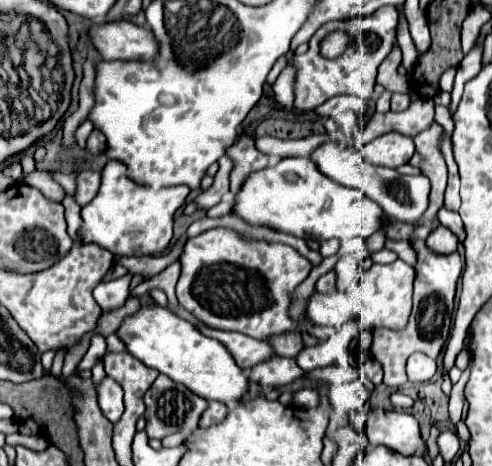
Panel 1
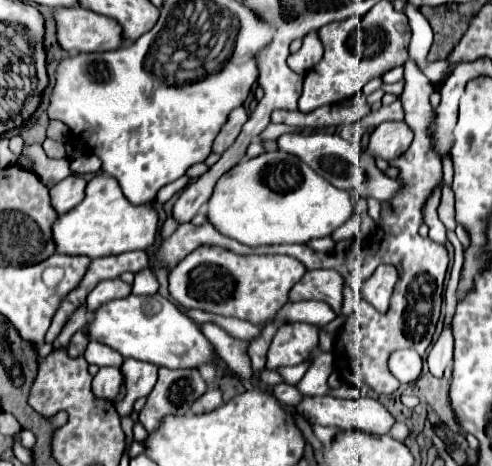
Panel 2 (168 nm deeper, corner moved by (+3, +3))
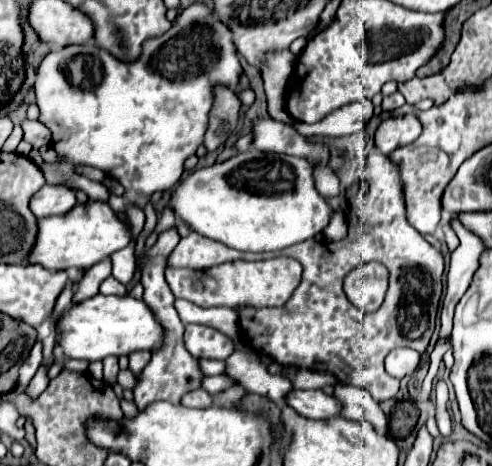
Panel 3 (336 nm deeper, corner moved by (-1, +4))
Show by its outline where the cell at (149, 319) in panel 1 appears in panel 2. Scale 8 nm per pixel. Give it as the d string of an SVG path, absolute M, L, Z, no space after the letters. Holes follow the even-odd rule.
M130 294L100 306L86 326L90 338L118 350L124 358L136 358L164 368L202 368L218 360L214 346L202 336L198 326L186 318L176 304L160 294Z

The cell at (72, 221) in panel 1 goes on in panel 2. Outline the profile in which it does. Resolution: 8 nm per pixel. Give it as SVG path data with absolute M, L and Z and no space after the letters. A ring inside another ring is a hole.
M40 144L26 146L22 154L30 156L30 158L36 162L34 172L40 176L40 180L42 180L48 188L56 186L60 180L64 180L68 174L72 174L70 168L68 168L68 160L50 160L50 158L44 154L44 150L42 150Z

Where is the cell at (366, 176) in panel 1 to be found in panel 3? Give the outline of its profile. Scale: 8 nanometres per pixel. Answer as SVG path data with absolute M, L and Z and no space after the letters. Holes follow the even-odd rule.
M256 119L252 125L252 147L258 151L286 153L312 161L314 165L324 165L328 159L328 149L322 143L308 143L290 125L276 119Z

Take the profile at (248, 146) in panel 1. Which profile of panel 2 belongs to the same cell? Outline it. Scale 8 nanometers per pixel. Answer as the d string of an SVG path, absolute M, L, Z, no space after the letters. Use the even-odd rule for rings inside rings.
M240 106L240 108L236 108L236 110L230 114L228 122L222 126L222 130L220 130L218 138L214 140L214 144L212 144L212 152L222 154L224 150L228 150L228 146L230 146L230 144L234 144L234 140L238 138L238 134L240 134L240 130L242 130L242 126L244 126L244 122L246 122L246 120L248 120L246 110L244 110L242 106Z

